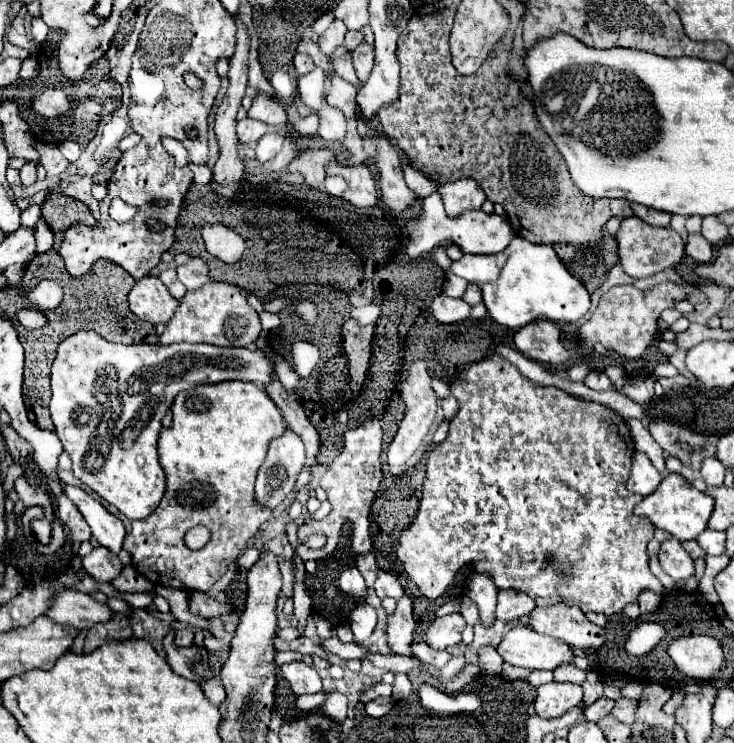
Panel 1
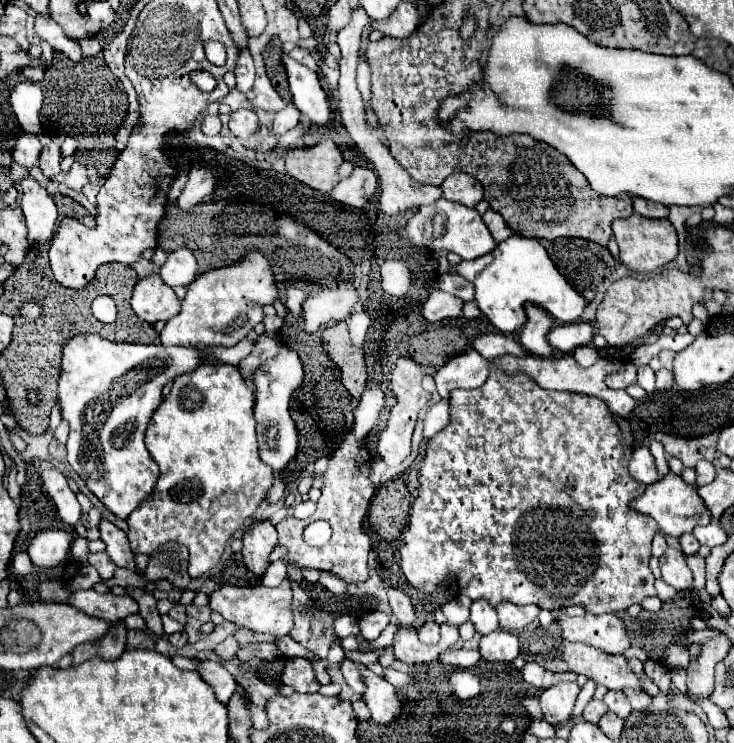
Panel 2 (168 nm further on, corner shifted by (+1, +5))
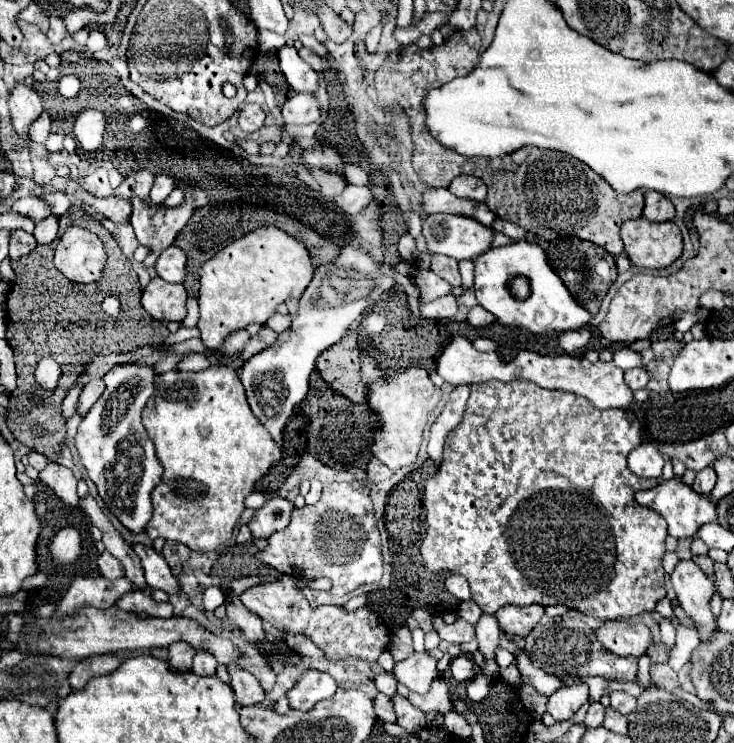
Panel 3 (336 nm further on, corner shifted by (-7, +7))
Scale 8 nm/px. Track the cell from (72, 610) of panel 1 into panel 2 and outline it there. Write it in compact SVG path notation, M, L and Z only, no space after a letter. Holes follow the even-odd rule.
M94 589L88 591L72 591L68 597L68 605L78 611L114 623L132 613L138 613L138 603L132 597L118 597L112 593L98 593Z

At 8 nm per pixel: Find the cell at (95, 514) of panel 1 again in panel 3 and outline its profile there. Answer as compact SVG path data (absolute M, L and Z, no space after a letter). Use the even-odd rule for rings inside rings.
M134 545L136 555L142 561L144 573L146 573L146 583L150 589L160 589L168 595L178 595L180 593L180 583L172 575L168 563L160 553L156 553L152 547L146 545Z

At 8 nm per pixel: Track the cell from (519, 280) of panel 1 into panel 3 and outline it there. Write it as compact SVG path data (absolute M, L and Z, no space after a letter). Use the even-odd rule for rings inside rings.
M516 241L502 247L488 249L480 257L474 259L474 293L478 303L490 311L502 325L520 327L534 335L544 333L564 333L572 329L582 329L588 325L590 313L576 303L572 295L568 295L562 279L552 271L546 263L546 255L540 245L528 241ZM516 275L524 275L530 279L532 295L526 301L518 301L508 291L508 281Z

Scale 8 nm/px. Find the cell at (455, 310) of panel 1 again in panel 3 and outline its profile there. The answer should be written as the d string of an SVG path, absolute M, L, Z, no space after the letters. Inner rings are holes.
M444 295L430 303L420 305L420 313L424 319L450 319L458 311L458 303L454 295Z

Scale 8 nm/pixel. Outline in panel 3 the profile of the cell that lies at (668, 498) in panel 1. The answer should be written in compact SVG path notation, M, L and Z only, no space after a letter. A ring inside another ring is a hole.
M674 477L670 481L664 481L660 485L656 485L654 489L638 491L634 495L634 499L636 499L638 505L654 509L656 513L660 513L666 519L666 523L668 523L668 533L672 537L676 537L676 539L682 539L682 537L692 539L696 535L696 531L700 529L700 525L716 521L716 507L714 507L714 503L708 497L700 497L698 493L694 493L678 477Z

